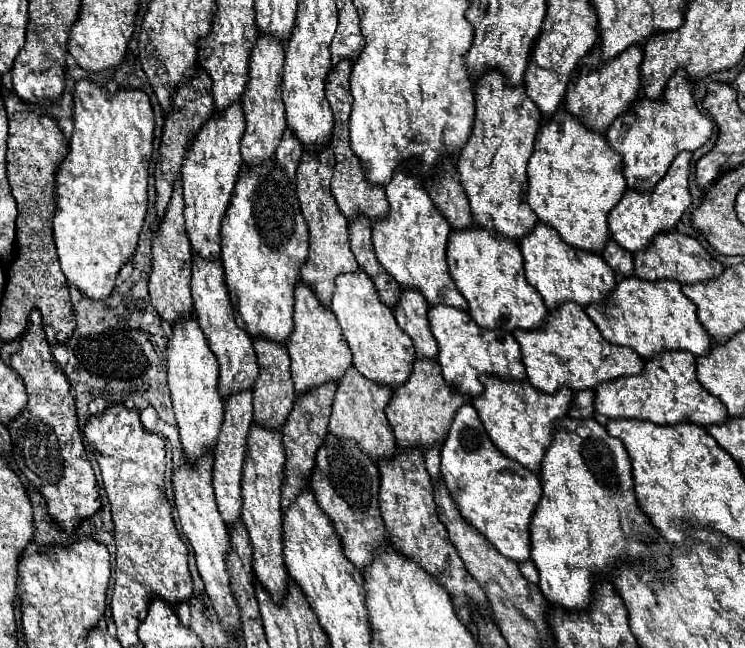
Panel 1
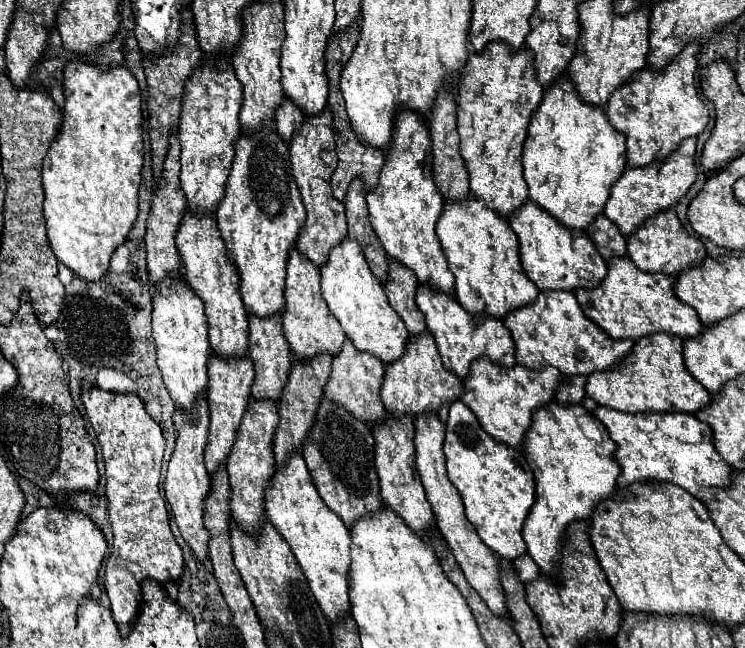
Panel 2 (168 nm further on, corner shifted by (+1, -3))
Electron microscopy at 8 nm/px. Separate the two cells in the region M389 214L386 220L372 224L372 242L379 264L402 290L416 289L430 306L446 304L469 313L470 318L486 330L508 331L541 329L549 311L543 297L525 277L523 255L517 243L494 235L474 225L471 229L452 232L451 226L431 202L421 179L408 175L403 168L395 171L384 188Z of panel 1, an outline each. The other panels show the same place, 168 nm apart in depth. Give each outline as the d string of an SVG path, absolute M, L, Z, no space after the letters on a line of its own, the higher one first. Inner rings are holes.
M400 168L384 190L389 202L389 214L386 220L372 224L373 247L381 267L399 283L402 290L419 291L428 305L446 304L468 312L469 304L453 282L446 261L452 229L431 202L426 185Z
M474 225L449 235L446 261L459 293L469 304L470 318L486 330L508 331L541 329L549 311L543 297L525 277L523 255L517 243Z

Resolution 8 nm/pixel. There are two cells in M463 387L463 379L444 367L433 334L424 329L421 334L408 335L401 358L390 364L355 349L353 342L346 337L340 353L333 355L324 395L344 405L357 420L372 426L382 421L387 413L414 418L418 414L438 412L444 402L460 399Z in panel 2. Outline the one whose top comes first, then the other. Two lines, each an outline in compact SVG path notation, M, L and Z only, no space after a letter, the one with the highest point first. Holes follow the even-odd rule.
M424 329L421 334L408 335L401 358L385 364L380 396L387 413L414 418L418 414L438 412L444 402L451 403L460 399L463 387L463 379L444 367L433 334Z
M346 337L340 353L333 355L330 378L324 387L324 395L331 401L344 405L348 413L353 414L357 420L362 420L372 426L382 421L387 414L380 396L384 372L385 364L380 358L355 349L353 342Z

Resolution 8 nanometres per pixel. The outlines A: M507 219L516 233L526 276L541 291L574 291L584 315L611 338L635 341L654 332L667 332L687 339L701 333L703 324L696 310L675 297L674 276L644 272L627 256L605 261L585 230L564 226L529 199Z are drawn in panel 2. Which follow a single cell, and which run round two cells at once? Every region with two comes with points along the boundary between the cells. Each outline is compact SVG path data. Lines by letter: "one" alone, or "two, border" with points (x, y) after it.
A: two, border (607, 261), (606, 273), (596, 285), (589, 288), (577, 288), (574, 291)

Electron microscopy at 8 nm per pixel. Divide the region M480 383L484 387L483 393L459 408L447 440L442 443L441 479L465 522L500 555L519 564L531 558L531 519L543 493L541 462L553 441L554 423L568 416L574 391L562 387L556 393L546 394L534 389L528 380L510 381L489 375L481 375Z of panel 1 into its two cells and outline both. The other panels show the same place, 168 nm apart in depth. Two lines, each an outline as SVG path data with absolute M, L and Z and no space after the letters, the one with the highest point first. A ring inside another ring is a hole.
M481 375L480 383L484 387L483 393L470 399L470 403L492 443L503 455L540 476L543 456L553 441L554 423L568 416L574 391L562 387L556 393L546 394L534 389L528 380L510 381L489 375Z
M470 402L455 413L440 451L441 479L465 522L506 559L517 564L530 559L531 519L543 493L540 476L524 469L495 447Z

